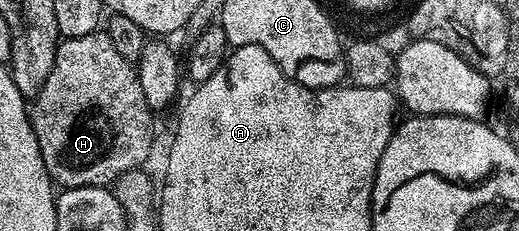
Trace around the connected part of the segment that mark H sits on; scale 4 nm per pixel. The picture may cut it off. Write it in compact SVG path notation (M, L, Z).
M97 30L90 34L82 34L82 38L61 39L56 46L56 57L54 66L42 86L42 90L37 92L30 104L30 119L32 129L38 138L38 146L42 150L42 162L46 166L49 176L61 189L81 188L82 186L108 186L115 182L124 172L129 172L131 168L141 167L144 159L152 152L152 116L153 109L148 107L146 94L142 94L142 82L138 78L133 61L122 58L118 50L114 50L114 42L110 42L107 31Z

